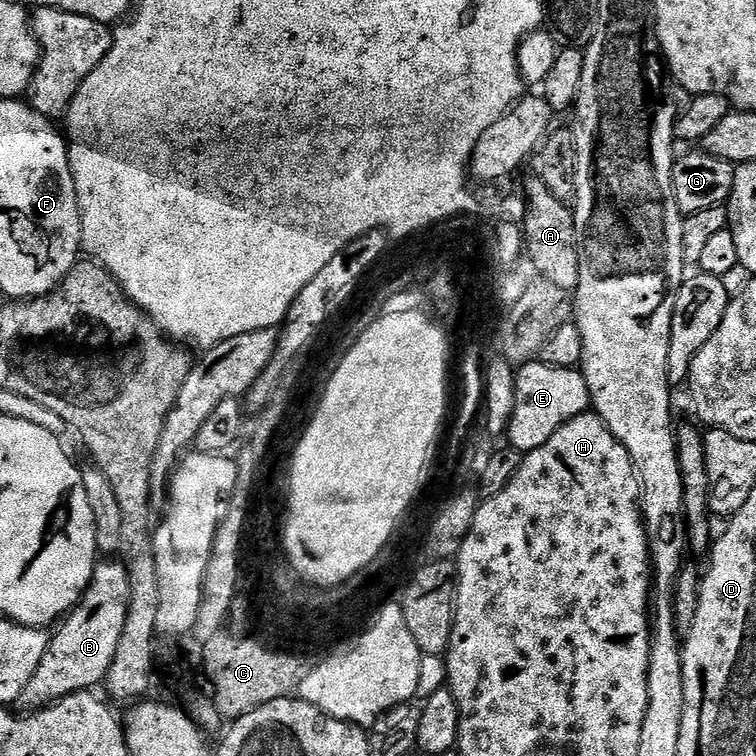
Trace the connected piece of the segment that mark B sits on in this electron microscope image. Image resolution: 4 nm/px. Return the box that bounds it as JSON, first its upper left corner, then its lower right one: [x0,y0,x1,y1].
[19,563,132,709]

